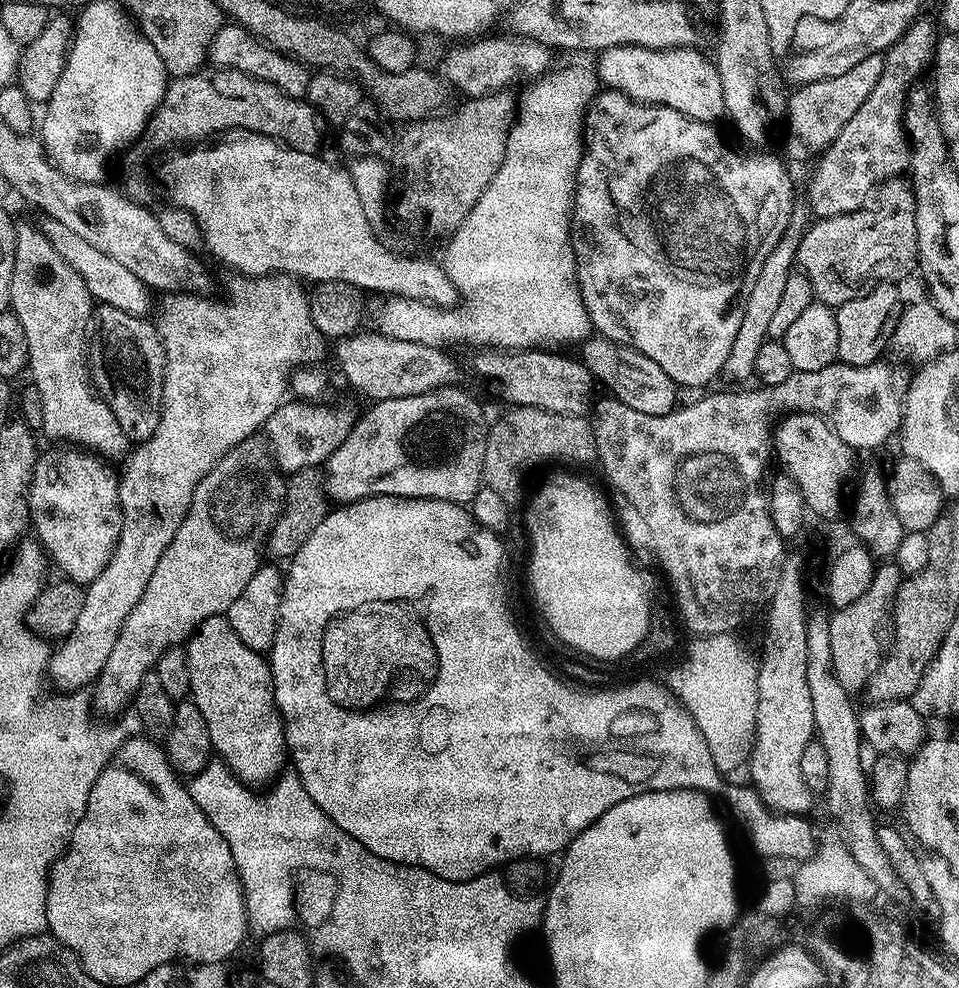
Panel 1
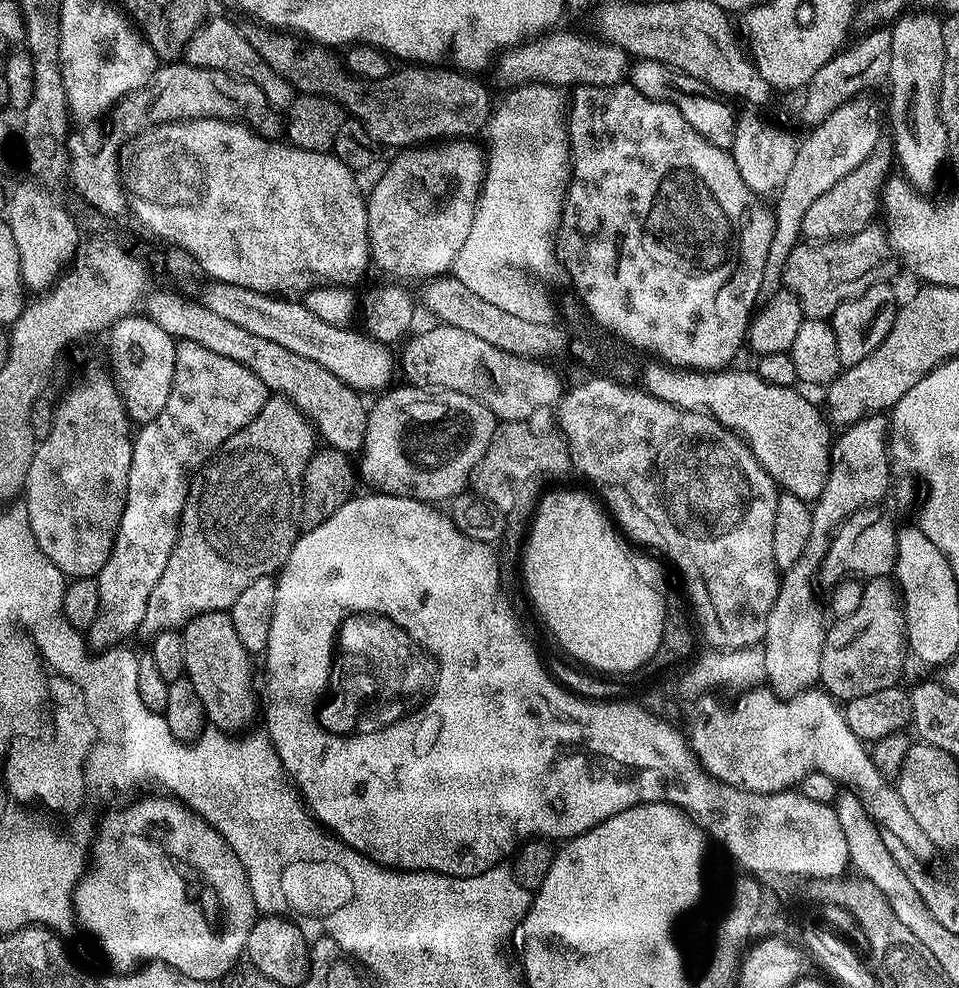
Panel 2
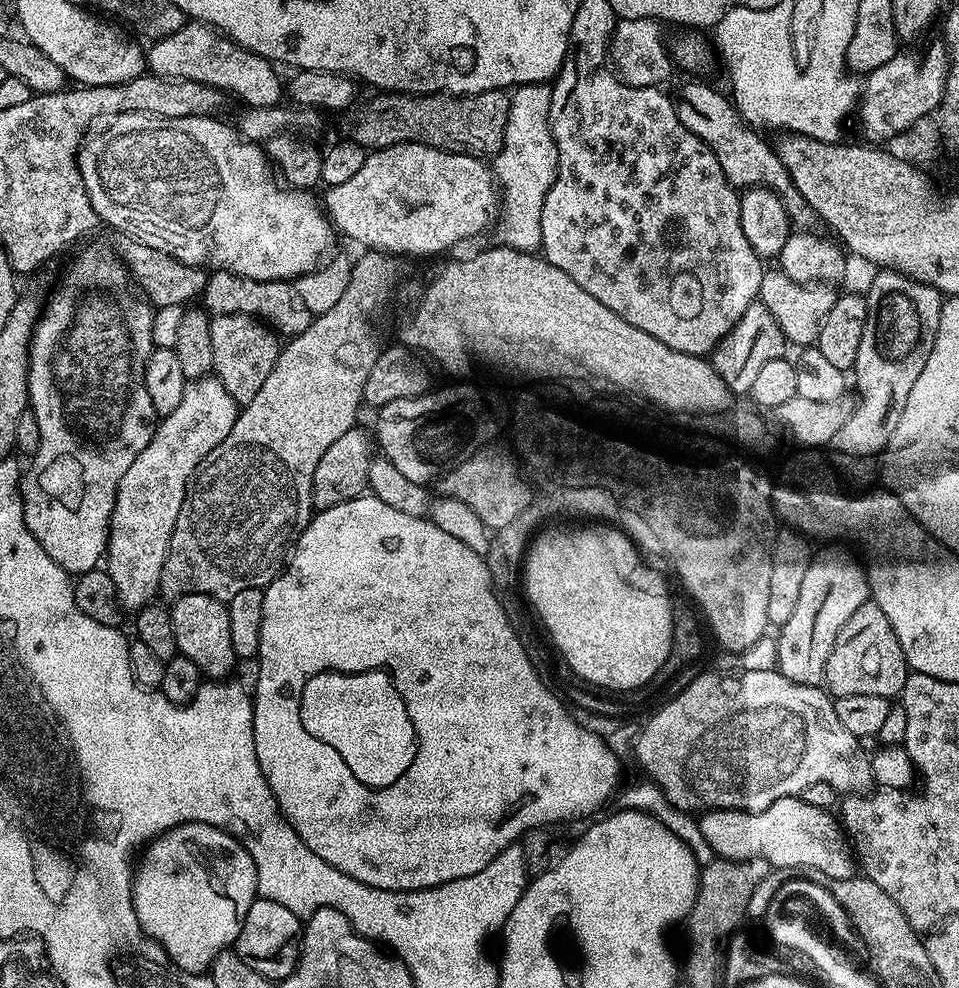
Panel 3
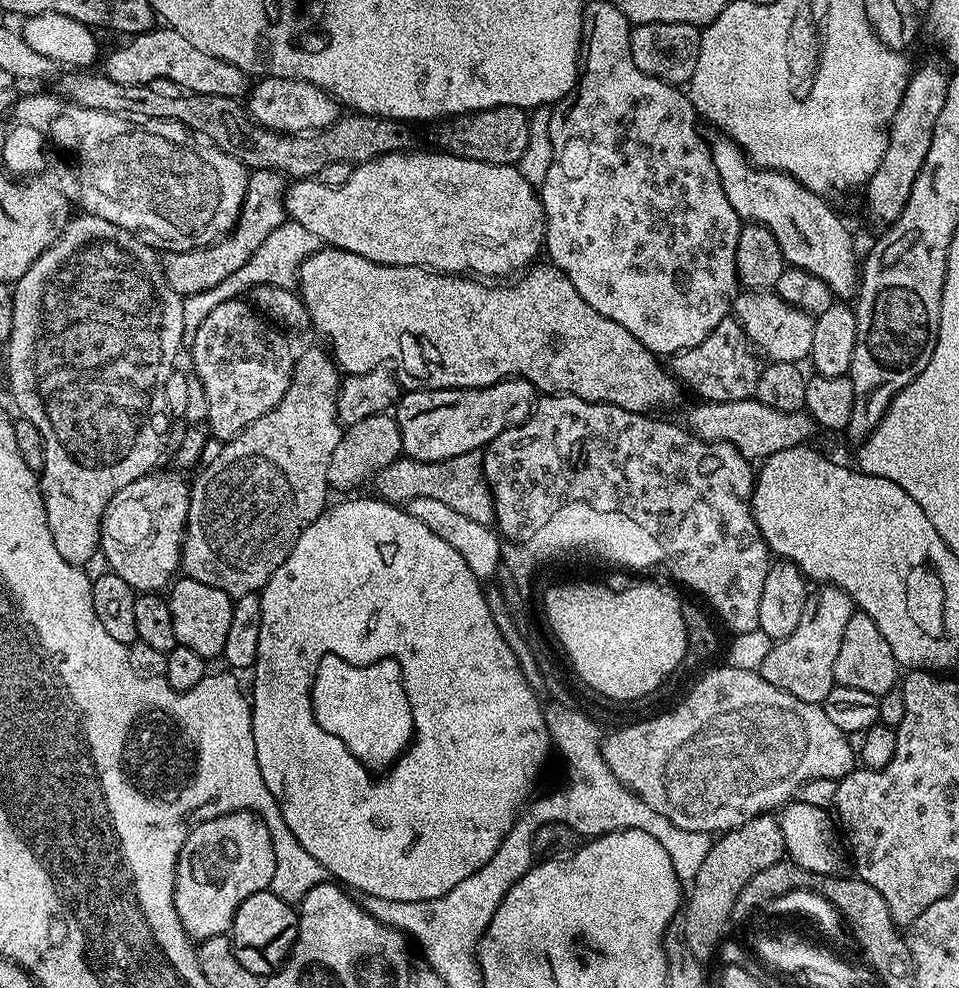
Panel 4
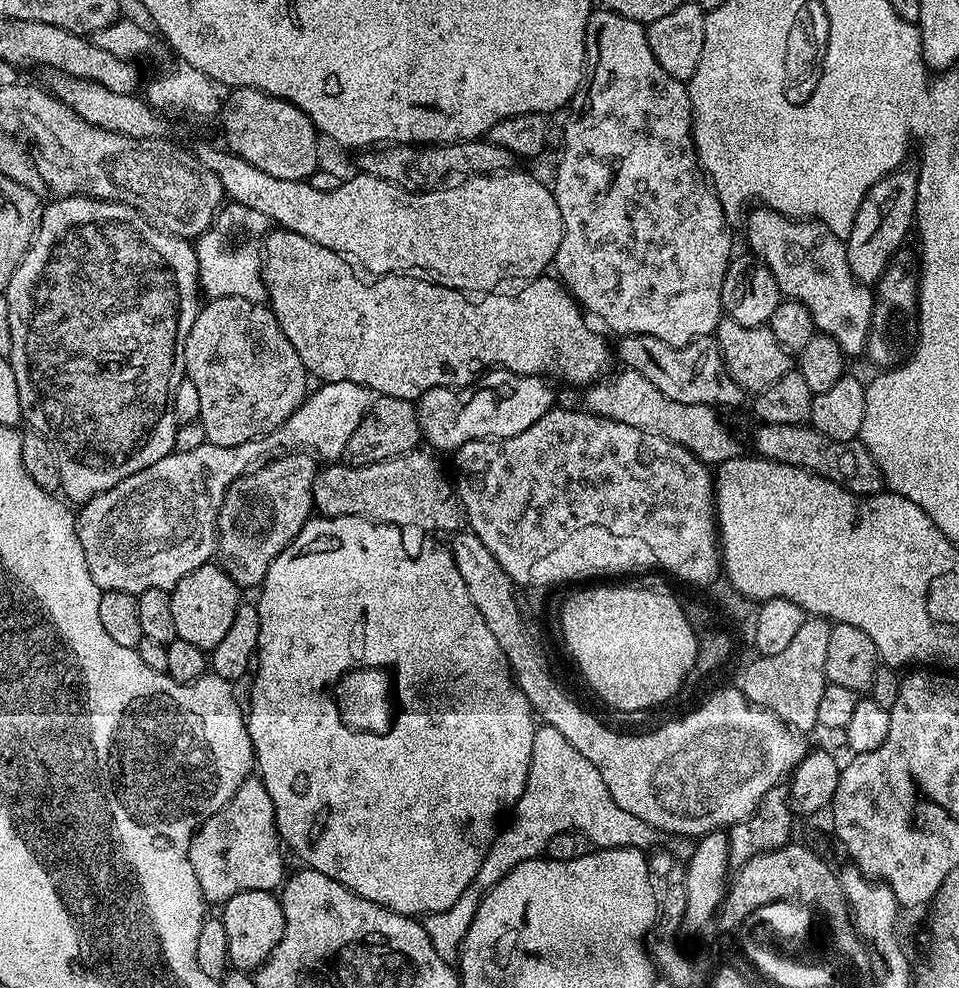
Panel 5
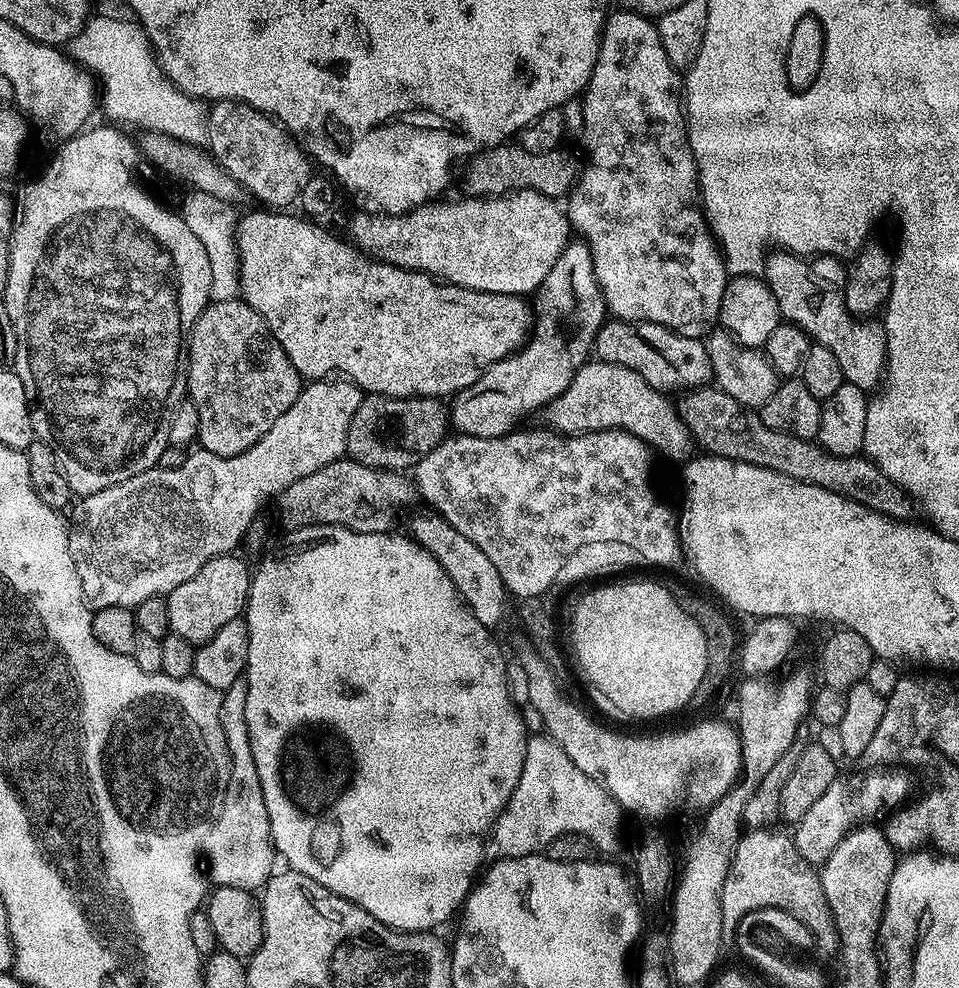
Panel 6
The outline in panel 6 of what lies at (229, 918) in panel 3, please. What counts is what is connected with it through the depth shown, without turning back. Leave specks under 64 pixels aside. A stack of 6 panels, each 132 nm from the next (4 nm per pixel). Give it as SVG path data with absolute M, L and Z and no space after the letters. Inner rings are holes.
M243 679L222 693L220 721L226 750L230 754L230 778L220 817L210 828L206 872L213 885L260 890L273 875L274 849L266 798L262 798L262 781L258 779L258 766L254 766L254 750L250 750L250 730L246 730L246 682Z

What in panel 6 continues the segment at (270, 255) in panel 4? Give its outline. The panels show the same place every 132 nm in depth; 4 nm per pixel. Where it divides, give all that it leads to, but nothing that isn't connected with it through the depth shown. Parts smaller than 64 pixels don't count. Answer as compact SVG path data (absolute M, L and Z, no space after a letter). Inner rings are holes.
M193 189L180 206L181 216L194 232L195 237L202 242L207 258L211 264L211 294L209 299L216 303L235 299L239 295L240 285L240 256L237 254L236 226L238 212L229 201L208 194L206 191Z

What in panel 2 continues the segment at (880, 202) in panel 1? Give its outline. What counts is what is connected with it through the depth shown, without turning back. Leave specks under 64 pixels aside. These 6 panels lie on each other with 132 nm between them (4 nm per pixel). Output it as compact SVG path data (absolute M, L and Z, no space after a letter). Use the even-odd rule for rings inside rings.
M869 226L863 228L858 234L847 237L843 242L829 240L797 244L794 250L790 250L790 258L786 258L782 284L787 291L796 296L807 319L828 320L842 302L861 296L870 286L891 281L896 268L898 269L898 261L892 247L888 244L885 233L879 227Z

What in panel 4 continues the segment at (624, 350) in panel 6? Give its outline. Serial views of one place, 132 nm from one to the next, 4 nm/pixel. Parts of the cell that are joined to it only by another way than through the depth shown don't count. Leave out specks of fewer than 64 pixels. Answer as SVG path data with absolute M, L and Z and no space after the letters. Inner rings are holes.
M729 318L718 322L714 330L698 346L678 352L670 360L670 371L685 389L700 395L704 402L734 402L755 397L762 360L754 351L739 320Z

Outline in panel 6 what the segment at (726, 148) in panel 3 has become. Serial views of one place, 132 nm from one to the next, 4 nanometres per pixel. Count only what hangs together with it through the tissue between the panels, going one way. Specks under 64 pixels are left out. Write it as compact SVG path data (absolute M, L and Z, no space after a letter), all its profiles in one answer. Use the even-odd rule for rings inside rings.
M776 250L765 259L762 276L778 302L781 317L802 329L809 341L826 346L826 350L838 358L838 366L842 366L847 383L858 386L866 394L871 393L871 388L881 387L888 362L888 339L884 325L863 322L850 315L844 297L848 273L837 257L817 256L809 262L805 257L795 256L787 250Z

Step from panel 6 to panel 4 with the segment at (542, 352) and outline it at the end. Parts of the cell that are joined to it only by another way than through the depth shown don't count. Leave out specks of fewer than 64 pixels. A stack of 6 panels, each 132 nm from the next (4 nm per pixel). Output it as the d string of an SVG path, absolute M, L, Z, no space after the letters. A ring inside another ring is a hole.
M499 380L485 388L421 388L405 391L394 408L402 434L403 455L409 460L438 462L483 449L507 428L521 424L538 399L528 380Z

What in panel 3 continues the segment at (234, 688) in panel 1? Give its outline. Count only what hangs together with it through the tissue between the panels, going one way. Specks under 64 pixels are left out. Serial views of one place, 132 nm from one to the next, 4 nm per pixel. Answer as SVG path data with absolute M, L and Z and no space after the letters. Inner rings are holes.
M195 592L175 597L171 601L170 611L177 653L190 658L190 662L194 662L194 666L198 666L205 677L231 677L232 667L238 664L238 657L234 654L234 642L230 642L230 614L227 603L217 596Z

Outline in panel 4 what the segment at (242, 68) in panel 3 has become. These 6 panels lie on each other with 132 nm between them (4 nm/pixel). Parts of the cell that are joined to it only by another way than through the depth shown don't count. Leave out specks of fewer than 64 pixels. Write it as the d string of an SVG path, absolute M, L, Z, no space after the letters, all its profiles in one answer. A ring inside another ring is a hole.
M167 26L153 27L151 32L141 32L133 35L132 40L125 48L116 48L104 60L102 71L114 82L123 84L152 84L160 82L156 80L169 80L172 84L177 84L177 89L184 92L197 92L198 94L214 94L215 96L231 96L240 98L249 91L250 77L248 73L238 70L230 62L222 58L214 58L214 54L206 54L206 50L198 50L198 46L193 46L191 42L186 42L182 34L178 34L174 29Z

